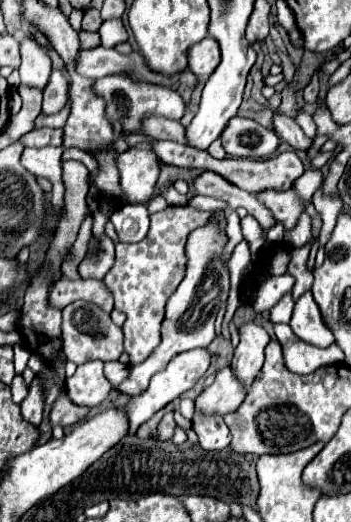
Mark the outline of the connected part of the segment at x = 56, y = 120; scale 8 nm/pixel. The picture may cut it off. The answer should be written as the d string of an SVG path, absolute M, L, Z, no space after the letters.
M71 101L55 115L39 115L35 121L35 127L63 127L69 113L71 113Z

